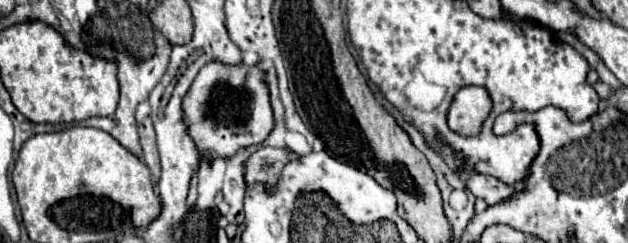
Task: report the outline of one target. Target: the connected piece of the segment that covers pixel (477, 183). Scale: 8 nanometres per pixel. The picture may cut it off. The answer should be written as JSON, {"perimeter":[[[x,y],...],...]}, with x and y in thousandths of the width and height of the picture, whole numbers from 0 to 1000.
{"perimeter":[[[737,700],[728,708],[734,733],[740,724],[744,733],[744,774],[753,790],[753,807],[760,815],[769,815],[779,848],[785,840],[795,840],[795,831],[804,831],[811,823],[826,774],[823,765],[811,765],[811,757],[801,757],[798,741],[785,733],[785,724],[772,724],[772,716],[756,716],[756,708],[747,708],[747,716],[737,716]]]}

